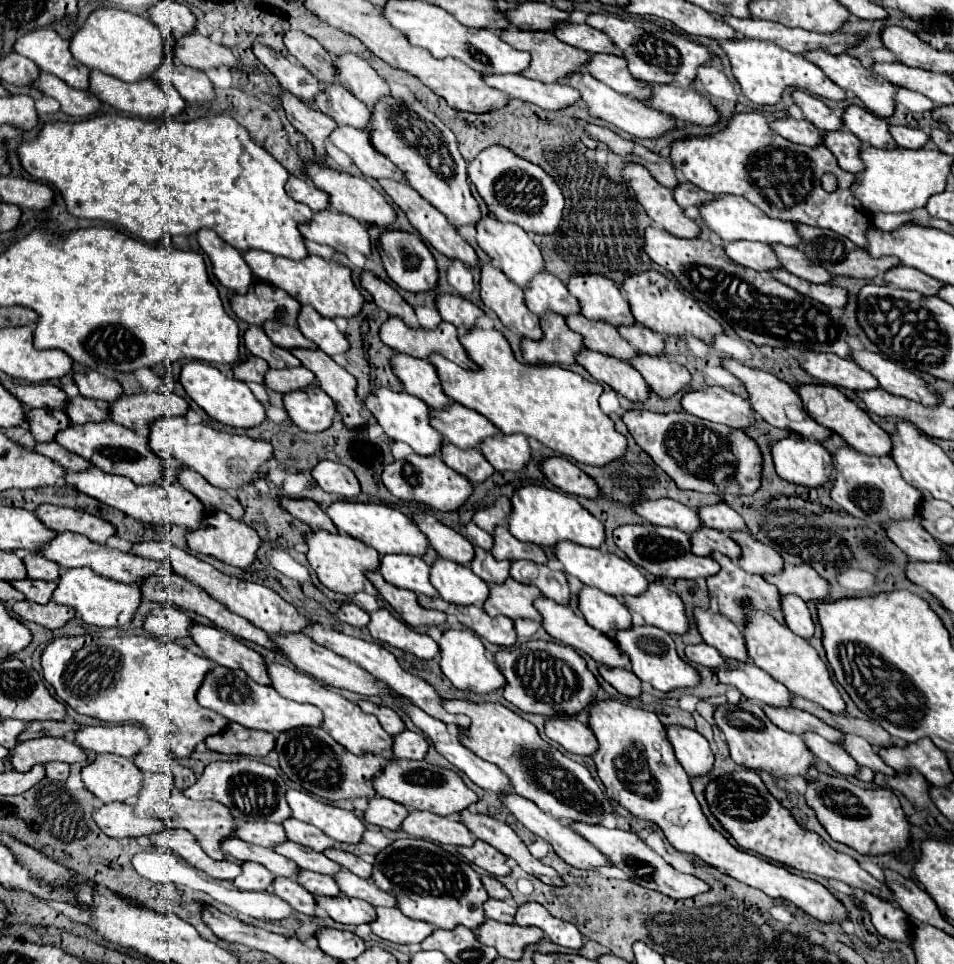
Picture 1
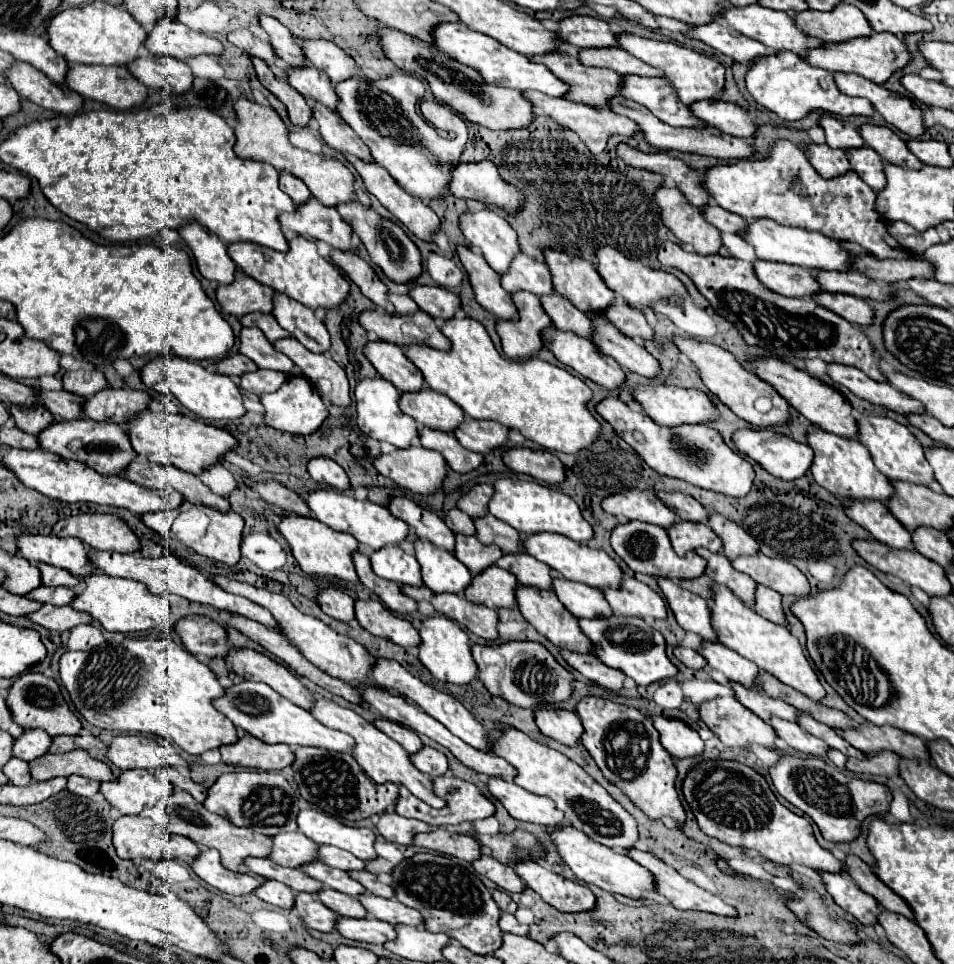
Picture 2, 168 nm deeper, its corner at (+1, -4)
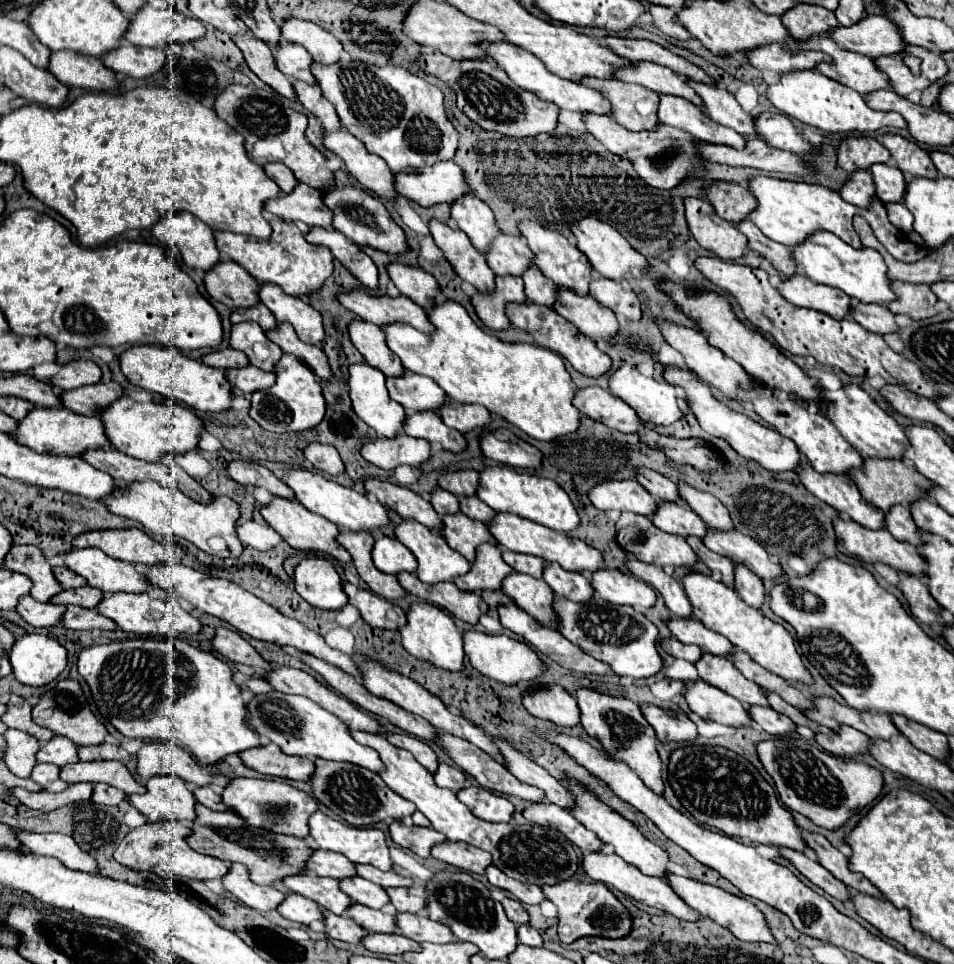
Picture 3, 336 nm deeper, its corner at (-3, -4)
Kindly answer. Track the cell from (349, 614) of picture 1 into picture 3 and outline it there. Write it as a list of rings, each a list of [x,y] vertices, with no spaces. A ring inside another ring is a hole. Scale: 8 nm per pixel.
[[[306,556],[294,570],[294,584],[296,592],[312,606],[324,608],[324,610],[340,610],[342,606],[348,604],[348,596],[340,588],[340,576],[334,570],[334,566],[322,558],[322,556]]]

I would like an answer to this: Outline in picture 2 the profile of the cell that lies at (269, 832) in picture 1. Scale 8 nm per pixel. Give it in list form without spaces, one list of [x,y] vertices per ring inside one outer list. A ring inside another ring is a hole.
[[[284,832],[272,836],[272,856],[268,858],[280,866],[298,868],[318,858],[316,848],[318,846],[312,840],[308,840],[302,832]]]

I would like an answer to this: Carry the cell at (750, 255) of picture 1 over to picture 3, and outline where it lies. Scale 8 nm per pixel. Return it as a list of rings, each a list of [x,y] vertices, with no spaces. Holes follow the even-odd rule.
[[[800,274],[786,278],[782,282],[780,294],[794,306],[804,306],[824,312],[834,320],[844,320],[854,304],[848,294],[824,284],[816,284]]]

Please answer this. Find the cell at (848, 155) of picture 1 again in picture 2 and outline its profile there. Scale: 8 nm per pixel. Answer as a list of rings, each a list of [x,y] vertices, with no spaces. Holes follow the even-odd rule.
[[[868,146],[858,148],[856,152],[848,152],[852,170],[872,188],[872,190],[882,190],[886,184],[884,172],[882,172],[882,158]]]

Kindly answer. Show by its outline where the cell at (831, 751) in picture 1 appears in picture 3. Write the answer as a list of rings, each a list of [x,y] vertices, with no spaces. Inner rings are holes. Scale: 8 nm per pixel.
[[[750,706],[748,714],[752,716],[752,720],[756,724],[760,724],[760,728],[772,736],[786,736],[790,732],[794,732],[794,722],[788,720],[788,716],[778,714],[776,710],[768,708],[768,706]]]

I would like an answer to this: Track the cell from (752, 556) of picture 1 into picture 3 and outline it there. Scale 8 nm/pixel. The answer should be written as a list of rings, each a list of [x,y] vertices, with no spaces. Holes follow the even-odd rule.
[[[678,482],[678,492],[680,492],[682,502],[686,502],[710,528],[716,528],[716,530],[732,530],[734,528],[728,510],[712,494],[692,488],[690,484],[684,484],[684,482]]]

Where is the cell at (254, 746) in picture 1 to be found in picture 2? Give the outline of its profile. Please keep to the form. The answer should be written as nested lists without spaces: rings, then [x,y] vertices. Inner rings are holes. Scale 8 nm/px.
[[[244,734],[236,744],[226,744],[220,748],[222,762],[256,768],[256,770],[280,770],[292,764],[294,754],[290,746],[284,744],[264,744],[250,734]]]

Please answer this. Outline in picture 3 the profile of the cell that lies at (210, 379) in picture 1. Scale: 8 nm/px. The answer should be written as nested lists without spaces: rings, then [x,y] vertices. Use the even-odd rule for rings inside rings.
[[[132,346],[118,356],[122,374],[130,380],[130,384],[140,386],[150,392],[158,392],[176,402],[184,402],[194,410],[202,412],[222,412],[230,408],[230,384],[226,380],[226,372],[220,368],[206,366],[198,360],[182,356],[176,348],[164,346]]]

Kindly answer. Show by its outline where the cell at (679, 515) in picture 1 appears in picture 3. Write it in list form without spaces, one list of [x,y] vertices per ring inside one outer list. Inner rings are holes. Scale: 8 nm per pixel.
[[[604,480],[588,492],[590,502],[598,510],[618,510],[650,516],[656,510],[656,500],[636,480]]]

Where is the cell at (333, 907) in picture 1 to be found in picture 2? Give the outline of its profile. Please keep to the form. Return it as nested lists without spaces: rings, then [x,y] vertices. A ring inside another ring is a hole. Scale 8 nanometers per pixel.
[[[336,916],[336,930],[350,940],[360,940],[370,944],[384,944],[384,940],[392,940],[396,936],[392,924],[376,918],[356,920],[356,918]]]

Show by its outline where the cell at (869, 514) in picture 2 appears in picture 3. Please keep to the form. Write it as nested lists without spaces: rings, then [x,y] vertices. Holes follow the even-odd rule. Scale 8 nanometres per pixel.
[[[810,466],[798,468],[796,474],[808,492],[830,504],[836,512],[848,514],[848,518],[870,530],[884,528],[884,512],[866,502],[848,476],[818,476]]]

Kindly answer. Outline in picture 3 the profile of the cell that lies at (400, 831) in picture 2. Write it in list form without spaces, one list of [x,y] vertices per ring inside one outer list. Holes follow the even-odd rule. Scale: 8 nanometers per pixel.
[[[392,822],[390,824],[390,836],[392,840],[400,846],[406,848],[410,852],[414,852],[420,858],[430,858],[430,850],[440,844],[446,842],[446,838],[432,830],[432,828],[420,828],[420,826],[406,826],[402,822]]]

